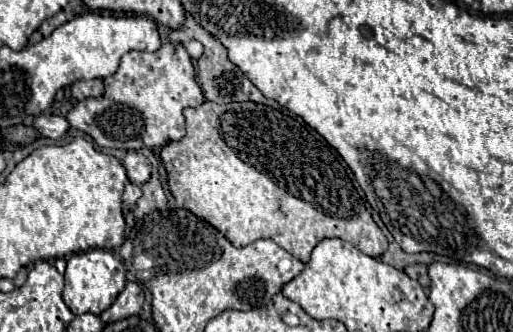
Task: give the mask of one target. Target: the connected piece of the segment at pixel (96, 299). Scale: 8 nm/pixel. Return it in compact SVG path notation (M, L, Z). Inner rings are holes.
M93 249L87 253L75 253L67 261L63 301L75 315L81 315L81 313L101 315L117 299L123 287L125 287L125 267L123 267L123 261L117 259L111 251Z

